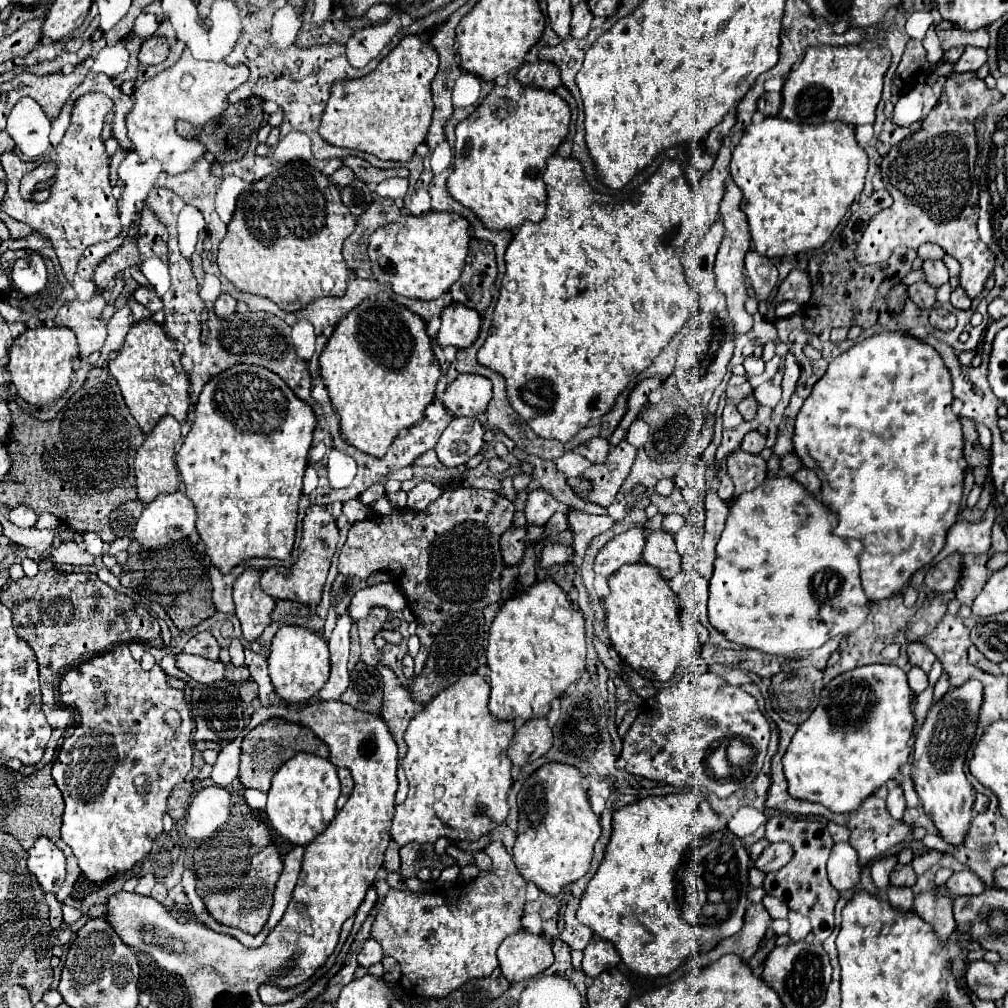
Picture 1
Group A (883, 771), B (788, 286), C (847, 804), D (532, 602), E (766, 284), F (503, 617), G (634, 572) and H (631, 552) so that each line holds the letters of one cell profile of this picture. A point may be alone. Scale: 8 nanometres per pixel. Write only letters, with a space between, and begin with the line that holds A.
A C
B
D F
E
G
H

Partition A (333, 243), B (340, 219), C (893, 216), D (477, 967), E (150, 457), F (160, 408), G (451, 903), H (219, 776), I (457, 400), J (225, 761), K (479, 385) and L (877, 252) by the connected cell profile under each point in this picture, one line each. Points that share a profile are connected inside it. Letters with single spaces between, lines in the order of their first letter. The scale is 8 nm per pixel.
A B
C L
D G
E
F
H J
I K

